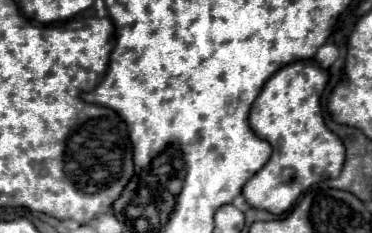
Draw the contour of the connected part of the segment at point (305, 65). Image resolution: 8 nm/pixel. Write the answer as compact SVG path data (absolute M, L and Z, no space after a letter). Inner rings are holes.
M314 60L292 62L280 68L262 88L250 110L250 128L270 142L272 156L242 188L244 200L272 214L284 214L316 182L336 178L344 162L342 140L330 132L322 120L320 96L328 84L328 72ZM290 168L290 170L288 170Z

